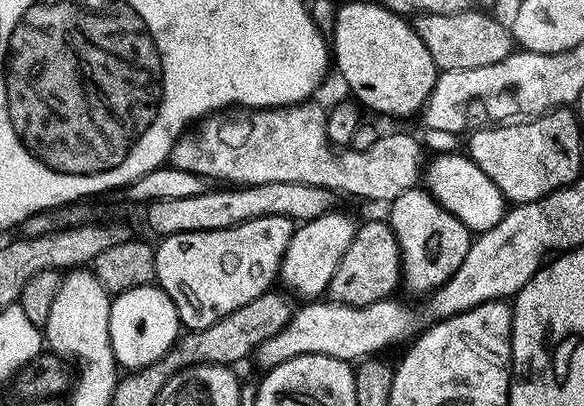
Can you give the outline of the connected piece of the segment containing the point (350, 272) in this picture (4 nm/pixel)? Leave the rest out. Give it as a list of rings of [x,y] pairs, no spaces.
[[[380,219],[368,221],[357,228],[346,255],[342,255],[342,263],[338,263],[338,271],[334,271],[334,279],[330,279],[326,293],[333,302],[341,305],[369,305],[391,298],[401,281],[400,248],[392,226],[387,220]]]

